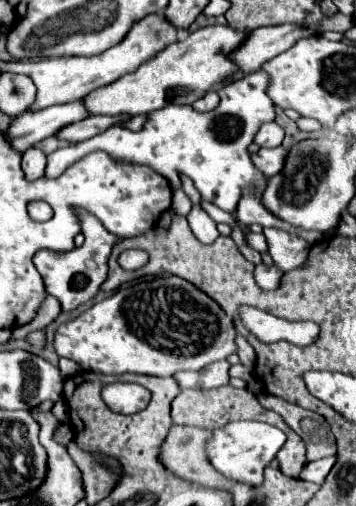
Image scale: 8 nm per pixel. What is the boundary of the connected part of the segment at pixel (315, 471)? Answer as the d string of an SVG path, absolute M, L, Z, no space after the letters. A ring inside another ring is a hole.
M324 457L324 459L318 459L318 461L306 463L304 469L302 469L302 473L300 473L300 479L322 485L334 463L336 463L336 457Z

